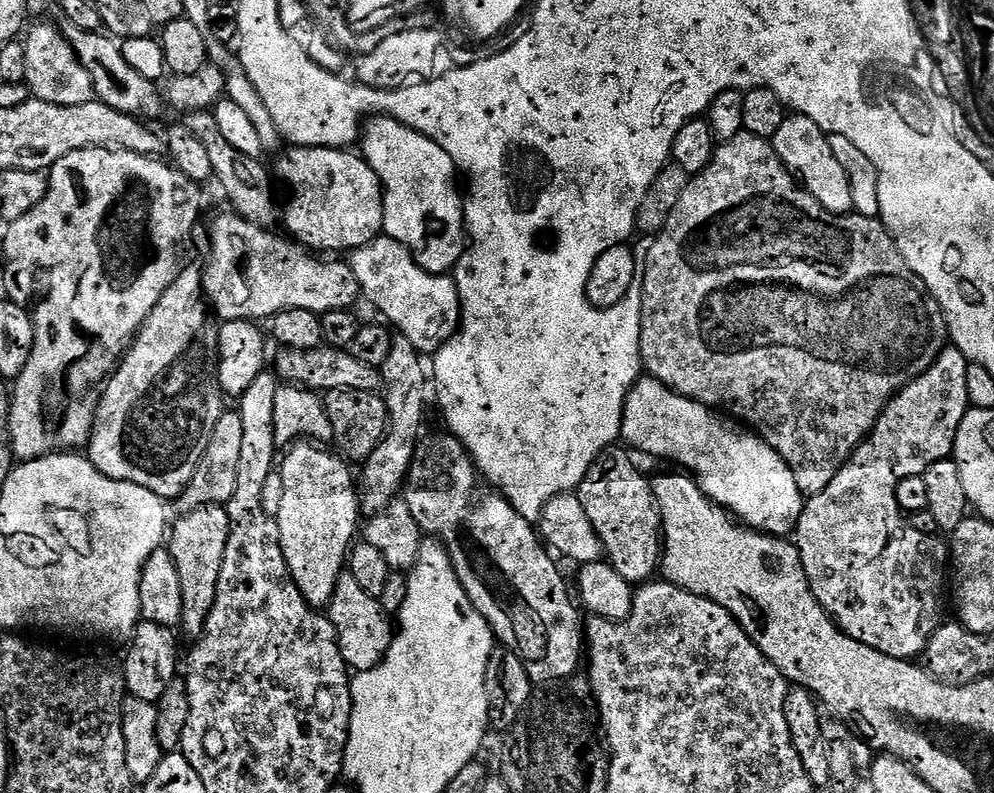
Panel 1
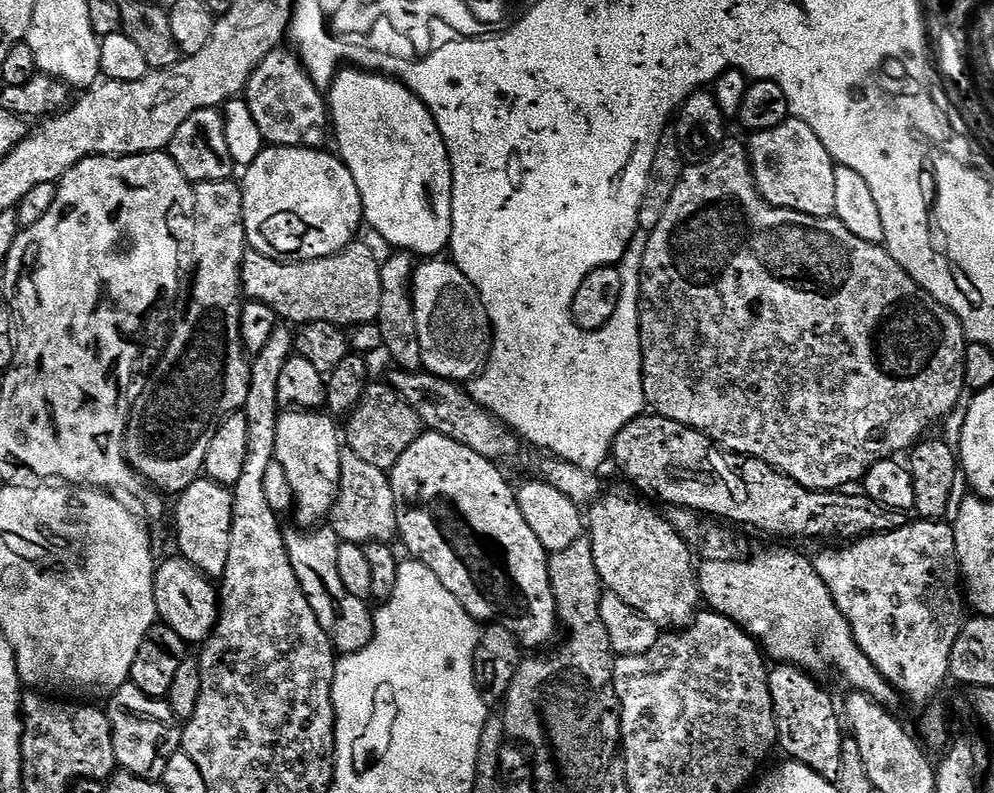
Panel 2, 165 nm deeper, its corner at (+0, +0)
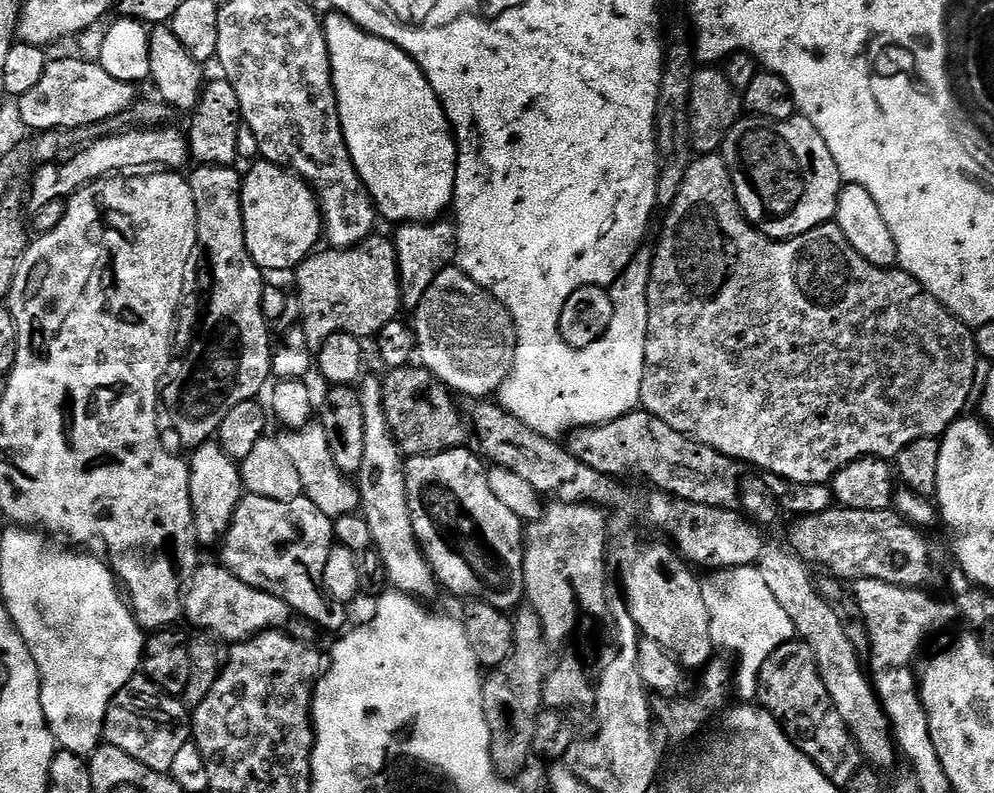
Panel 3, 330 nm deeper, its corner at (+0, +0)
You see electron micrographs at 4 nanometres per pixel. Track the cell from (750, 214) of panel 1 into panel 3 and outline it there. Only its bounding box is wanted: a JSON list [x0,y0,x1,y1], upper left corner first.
[639,154,978,484]

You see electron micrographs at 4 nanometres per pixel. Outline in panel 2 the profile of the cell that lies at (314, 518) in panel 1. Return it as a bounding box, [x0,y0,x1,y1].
[275,410,342,530]

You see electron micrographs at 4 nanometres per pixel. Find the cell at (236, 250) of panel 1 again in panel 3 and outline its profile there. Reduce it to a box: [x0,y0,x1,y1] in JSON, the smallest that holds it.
[294,234,401,349]

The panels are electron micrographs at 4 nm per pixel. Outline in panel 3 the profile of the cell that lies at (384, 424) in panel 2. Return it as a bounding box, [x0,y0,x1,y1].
[383,366,470,457]

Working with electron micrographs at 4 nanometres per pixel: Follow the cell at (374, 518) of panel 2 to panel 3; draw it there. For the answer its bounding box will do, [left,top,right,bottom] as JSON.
[278,422,361,516]

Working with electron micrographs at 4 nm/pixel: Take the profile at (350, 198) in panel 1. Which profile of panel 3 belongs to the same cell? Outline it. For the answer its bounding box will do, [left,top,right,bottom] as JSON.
[240,162,322,273]

